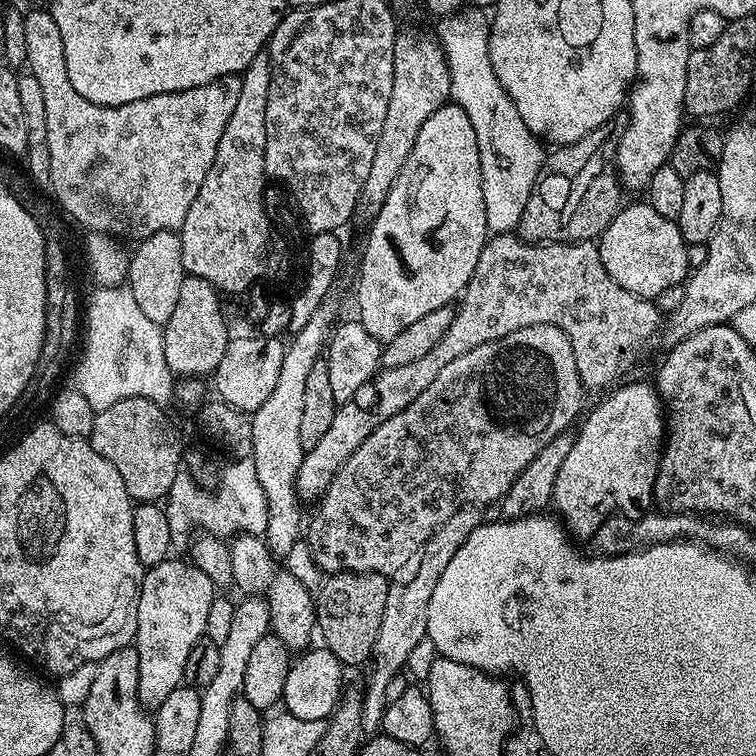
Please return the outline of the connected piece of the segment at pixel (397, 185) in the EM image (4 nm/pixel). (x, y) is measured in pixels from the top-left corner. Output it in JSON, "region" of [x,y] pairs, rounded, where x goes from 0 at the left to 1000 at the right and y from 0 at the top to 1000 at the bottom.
{"region":[[[590,135],[583,143],[574,146],[574,151],[569,151],[569,156],[563,156],[558,172],[553,172],[553,183],[548,187],[548,198],[542,198],[542,209],[537,209],[537,220],[532,220],[532,230],[526,230],[516,257],[511,257],[511,267],[505,272],[505,278],[500,278],[500,283],[492,290],[485,307],[487,319],[481,323],[481,340],[476,344],[476,366],[471,370],[471,407],[476,411],[474,414],[476,429],[484,431],[484,438],[495,442],[497,450],[516,451],[524,443],[532,442],[532,437],[537,437],[537,431],[553,426],[553,421],[560,421],[574,410],[591,407],[599,399],[607,398],[614,380],[619,377],[627,362],[627,352],[632,352],[632,341],[638,336],[640,321],[648,315],[643,299],[643,267],[638,257],[632,183],[627,183],[627,167],[622,167],[622,156],[616,156],[616,146],[611,146],[611,140]]]}

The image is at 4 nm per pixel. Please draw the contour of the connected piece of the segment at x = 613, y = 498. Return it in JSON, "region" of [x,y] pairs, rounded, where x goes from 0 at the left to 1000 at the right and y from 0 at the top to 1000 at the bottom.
{"region":[[[861,507],[820,512],[813,512],[810,516],[812,519],[806,517],[806,524],[778,552],[771,552],[772,562],[767,571],[761,573],[759,590],[754,590],[754,601],[749,601],[738,622],[738,634],[733,638],[730,667],[737,672],[734,676],[747,700],[763,716],[782,716],[791,698],[813,677],[832,685],[847,685],[865,672],[862,649],[873,620],[873,601],[881,583],[881,553],[872,520]]]}

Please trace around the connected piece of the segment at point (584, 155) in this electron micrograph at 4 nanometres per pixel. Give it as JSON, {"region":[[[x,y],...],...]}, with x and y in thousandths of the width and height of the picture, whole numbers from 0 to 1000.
{"region":[[[812,152],[791,172],[780,172],[775,183],[724,202],[696,278],[688,284],[688,316],[701,323],[763,323],[766,317],[787,319],[799,308],[823,274],[815,200],[829,165],[829,152]]]}

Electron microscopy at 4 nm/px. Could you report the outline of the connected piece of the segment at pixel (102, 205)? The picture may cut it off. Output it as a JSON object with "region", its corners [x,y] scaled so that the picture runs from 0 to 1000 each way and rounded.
{"region":[[[37,16],[32,24],[34,37],[34,90],[56,112],[56,131],[61,140],[61,198],[66,198],[66,230],[62,242],[69,243],[69,254],[74,258],[73,269],[86,275],[118,308],[136,308],[139,312],[160,315],[171,312],[175,320],[192,317],[198,310],[210,307],[233,307],[241,294],[246,294],[246,283],[262,262],[262,251],[267,251],[267,241],[272,241],[272,230],[278,230],[278,220],[283,220],[283,204],[288,198],[288,183],[294,183],[294,172],[299,172],[299,161],[304,161],[304,151],[310,151],[310,139],[315,135],[315,124],[320,124],[320,108],[316,99],[295,101],[272,114],[257,114],[251,119],[235,119],[225,124],[204,124],[198,130],[183,130],[183,135],[167,135],[161,140],[135,140],[108,130],[98,114],[93,114],[93,98],[87,98],[87,71],[82,66],[82,45],[77,41],[77,29],[71,29],[67,16]]]}

